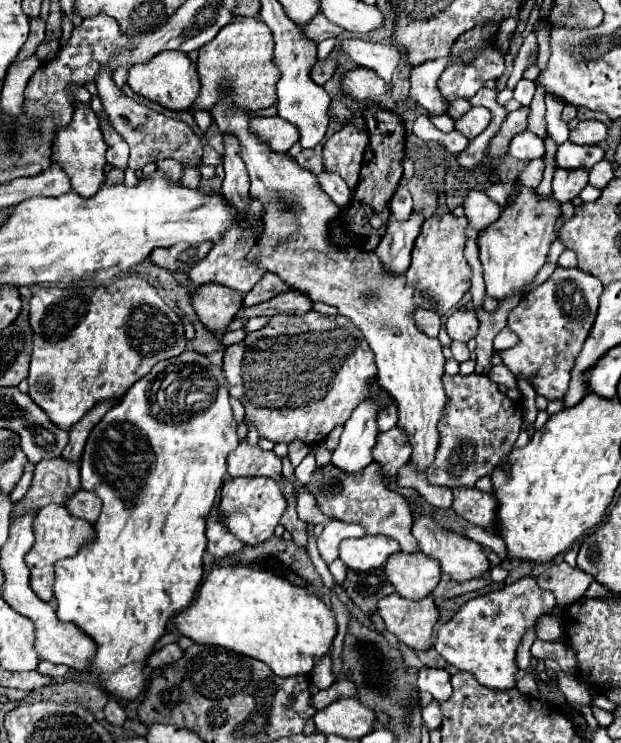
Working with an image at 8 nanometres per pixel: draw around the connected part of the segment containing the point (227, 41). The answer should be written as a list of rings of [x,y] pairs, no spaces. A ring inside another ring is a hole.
[[[238,18],[224,26],[214,40],[200,48],[198,58],[198,74],[202,82],[202,90],[198,100],[192,106],[196,110],[210,110],[220,96],[220,80],[232,82],[232,96],[238,98],[242,108],[262,110],[276,104],[276,82],[278,68],[272,64],[274,40],[270,28],[260,18]]]

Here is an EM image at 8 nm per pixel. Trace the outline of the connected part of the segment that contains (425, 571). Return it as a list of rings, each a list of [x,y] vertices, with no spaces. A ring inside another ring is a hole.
[[[400,552],[390,556],[384,572],[392,582],[394,590],[408,600],[422,600],[430,596],[442,576],[440,564],[422,552]]]

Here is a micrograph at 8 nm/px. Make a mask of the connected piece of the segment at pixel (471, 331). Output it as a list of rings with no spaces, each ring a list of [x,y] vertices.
[[[456,310],[446,320],[446,332],[452,340],[468,342],[468,340],[476,338],[478,324],[480,322],[472,310]]]

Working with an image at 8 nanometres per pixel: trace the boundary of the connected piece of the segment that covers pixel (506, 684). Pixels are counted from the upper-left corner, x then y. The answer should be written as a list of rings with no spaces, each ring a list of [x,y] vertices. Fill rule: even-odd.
[[[524,576],[512,586],[466,602],[448,624],[442,624],[434,648],[458,670],[472,672],[482,686],[512,690],[516,688],[516,648],[520,638],[528,626],[532,626],[536,618],[548,612],[554,604],[556,600],[552,592],[542,590],[534,576]]]

